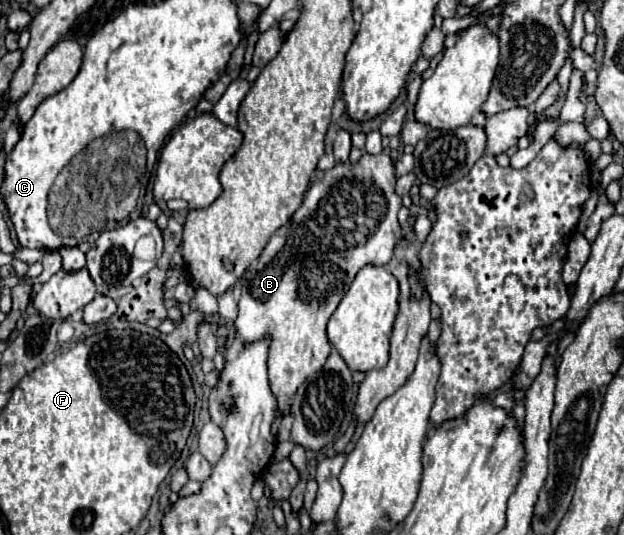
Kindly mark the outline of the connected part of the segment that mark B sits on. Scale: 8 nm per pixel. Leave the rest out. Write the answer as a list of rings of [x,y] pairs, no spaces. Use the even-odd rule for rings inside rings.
[[[363,153],[363,157],[355,163],[339,163],[335,165],[323,181],[317,181],[313,187],[309,187],[301,207],[293,213],[287,225],[283,225],[265,245],[263,253],[251,263],[251,273],[241,289],[239,299],[239,315],[235,319],[235,333],[243,345],[255,343],[259,339],[269,337],[269,385],[277,399],[277,419],[273,421],[273,435],[277,441],[287,441],[293,425],[293,413],[291,403],[299,389],[299,385],[313,373],[317,373],[325,359],[329,357],[331,345],[325,333],[327,321],[337,309],[339,301],[347,293],[355,273],[357,265],[347,263],[347,251],[349,249],[367,249],[367,265],[387,265],[393,257],[393,247],[401,239],[401,227],[397,221],[397,213],[401,209],[401,197],[395,193],[395,173],[393,173],[393,161],[389,155],[369,155]],[[367,185],[369,191],[363,193],[359,187]],[[315,265],[321,273],[317,277],[315,291],[303,281],[305,271]]]

